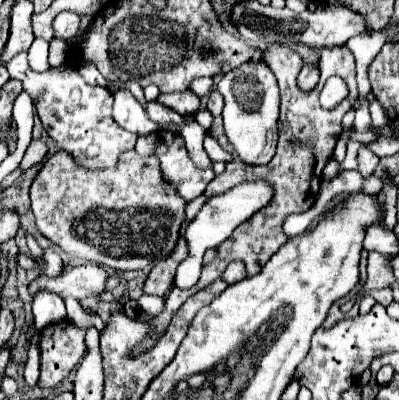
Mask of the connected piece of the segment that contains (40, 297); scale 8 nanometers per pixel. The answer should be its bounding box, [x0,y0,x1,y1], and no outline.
[33,292,67,330]

